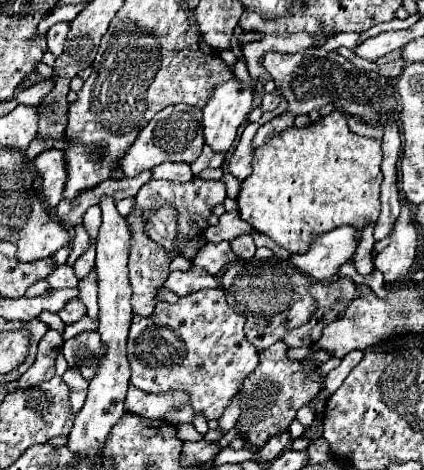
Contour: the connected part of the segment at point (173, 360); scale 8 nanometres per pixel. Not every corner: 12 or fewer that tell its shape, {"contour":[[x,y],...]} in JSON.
{"contour":[[224,289],[134,315],[132,385],[218,419],[258,367]]}

